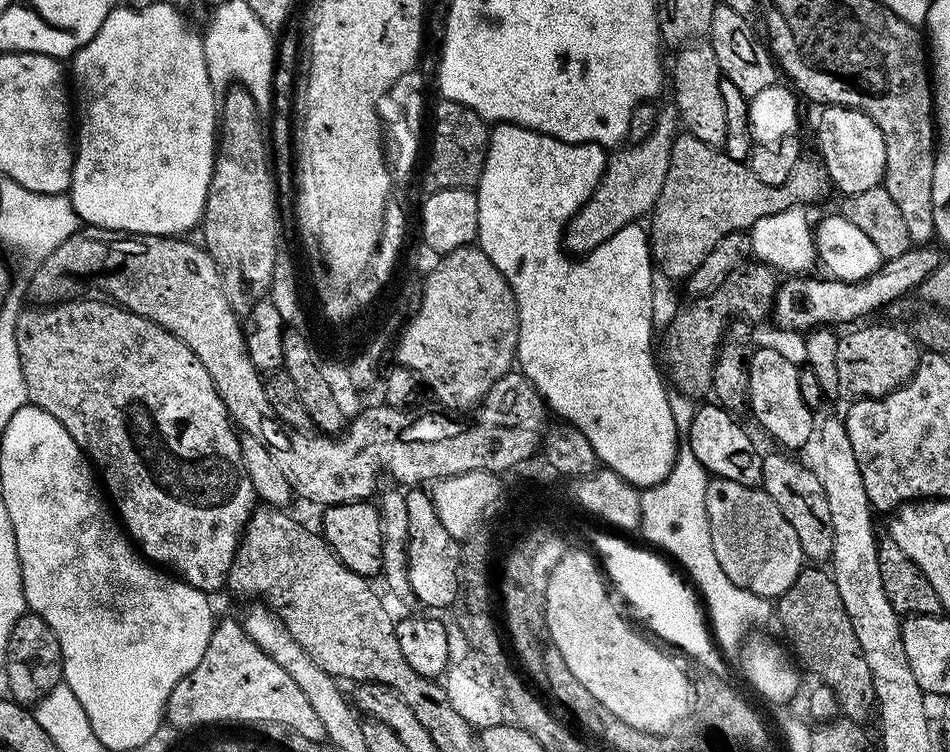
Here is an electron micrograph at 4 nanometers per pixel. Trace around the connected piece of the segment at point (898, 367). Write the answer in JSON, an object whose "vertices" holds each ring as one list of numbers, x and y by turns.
{"vertices":[[867,324,853,327,848,330,853,332,843,333,837,342,838,386,852,400,867,400,898,390,916,373,922,355,911,331,903,332,892,324]]}

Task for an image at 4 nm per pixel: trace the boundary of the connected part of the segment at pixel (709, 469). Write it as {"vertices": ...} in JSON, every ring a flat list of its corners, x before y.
{"vertices":[[701,403,696,409,690,426,686,429,686,442,694,450,694,458,702,462,704,471,713,477,730,482,742,482,753,486,760,484,764,456,756,449,748,432,739,424,737,417,719,403]]}

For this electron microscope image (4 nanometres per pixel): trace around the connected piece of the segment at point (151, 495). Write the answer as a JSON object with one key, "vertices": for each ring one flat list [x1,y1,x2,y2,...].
{"vertices":[[77,298,58,304,36,306,33,307,33,312,24,310,20,313,17,318,16,337,18,358,22,358,22,375,26,378,26,394,35,407,46,410,46,414,58,418,58,422,66,426,66,434,74,438,76,445,84,451,85,456,94,465,110,500,112,495,111,503,114,508,116,503,115,511,118,513,119,523,126,529,135,547,153,565,171,570,184,583,198,589,199,592,213,594,212,592,225,587,236,548,240,545,240,535,243,534,244,526,252,516,252,509,258,504,256,491,254,486,250,486,250,478,244,469,240,436,232,423,232,417,228,415,224,400,218,394,206,366,202,366,202,362,196,357,194,350,186,346,186,342,182,342,154,321,121,308,107,298,88,299]]}

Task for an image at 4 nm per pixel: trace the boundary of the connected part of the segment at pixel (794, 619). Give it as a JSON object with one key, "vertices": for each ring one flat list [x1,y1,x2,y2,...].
{"vertices":[[806,566,800,572,798,578,790,589,786,590,776,602,776,618,784,630,787,640,801,662,814,672,827,687,834,689,837,699,837,707,845,719,856,723,865,723,869,714,873,713,876,695,874,694,873,679,870,678,870,668,866,664,862,648,855,637,854,628,850,623,842,605,841,595,838,593,837,584,832,580,829,571,818,569,818,566]]}

